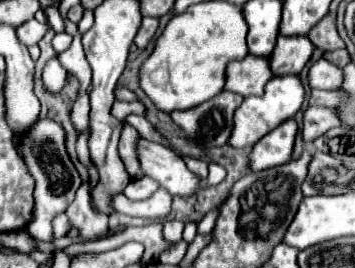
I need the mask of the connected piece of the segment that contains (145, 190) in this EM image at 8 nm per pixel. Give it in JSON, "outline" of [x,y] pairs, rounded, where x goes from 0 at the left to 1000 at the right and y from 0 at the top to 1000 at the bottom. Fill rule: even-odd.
{"outline":[[[420,657],[397,664],[397,672],[375,672],[358,687],[358,701],[346,709],[346,724],[363,739],[363,746],[408,746],[431,724],[431,709],[448,709],[448,679],[442,672],[425,672]]]}

